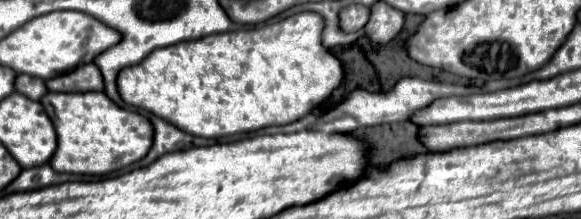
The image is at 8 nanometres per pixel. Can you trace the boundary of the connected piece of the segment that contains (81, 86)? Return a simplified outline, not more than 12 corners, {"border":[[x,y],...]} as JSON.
{"border":[[96,64],[48,80],[52,92],[102,92]]}

